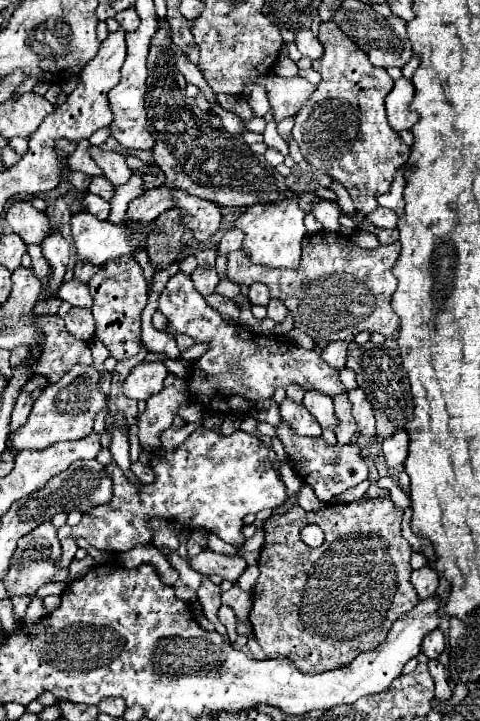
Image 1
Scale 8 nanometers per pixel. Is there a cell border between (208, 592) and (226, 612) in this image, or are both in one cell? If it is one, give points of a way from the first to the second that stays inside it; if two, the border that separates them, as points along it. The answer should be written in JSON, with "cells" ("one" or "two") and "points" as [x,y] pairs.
{"cells":"two","points":[[222,604],[222,606],[220,606],[220,609],[218,610],[217,617],[218,620],[226,627],[228,639]]}

